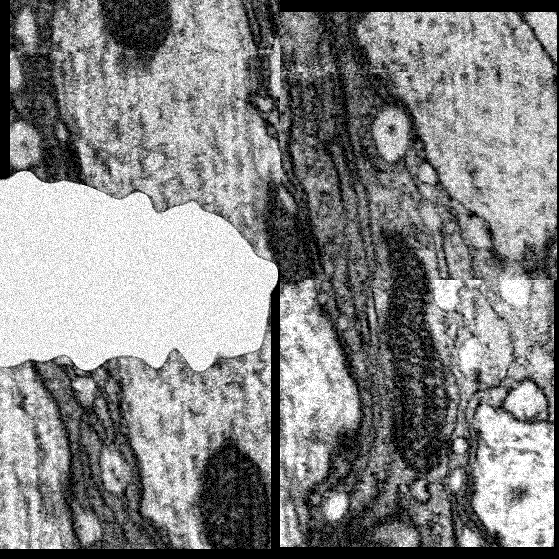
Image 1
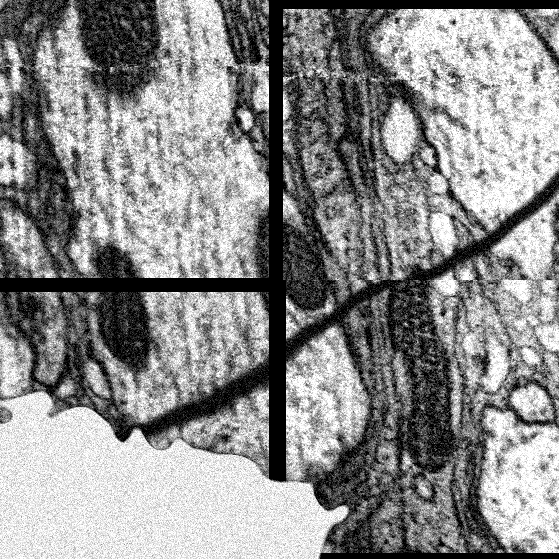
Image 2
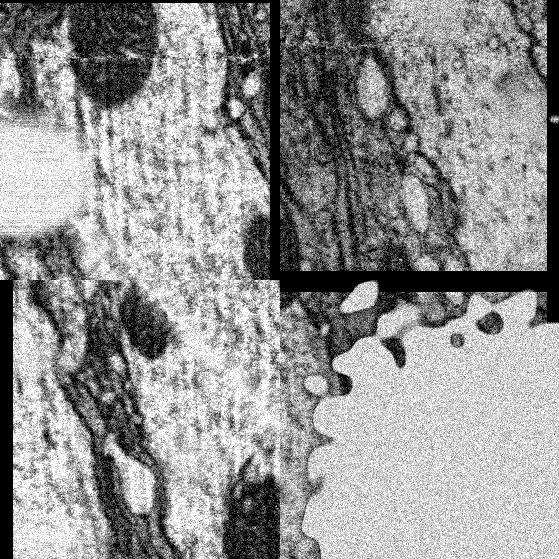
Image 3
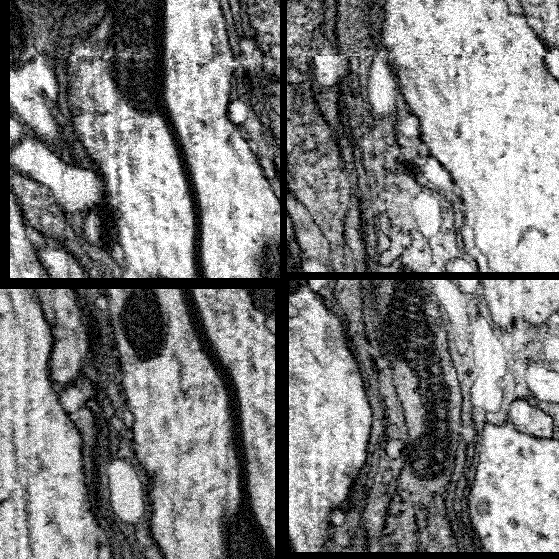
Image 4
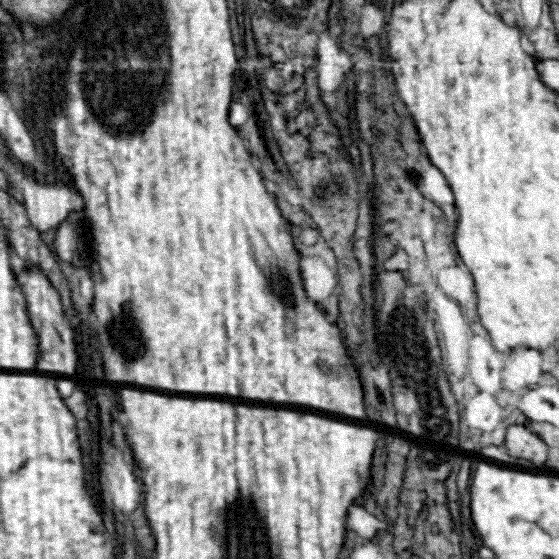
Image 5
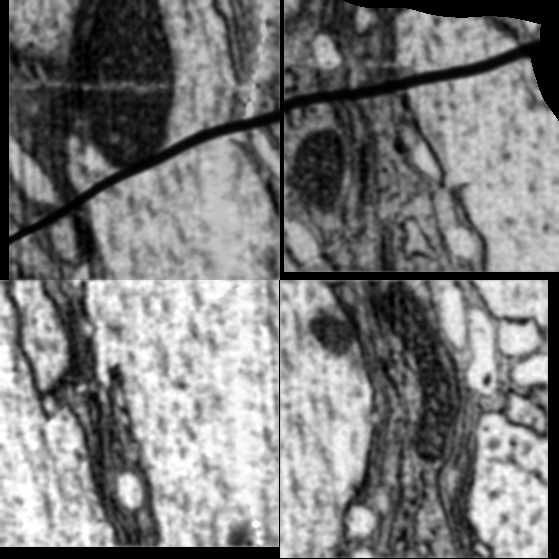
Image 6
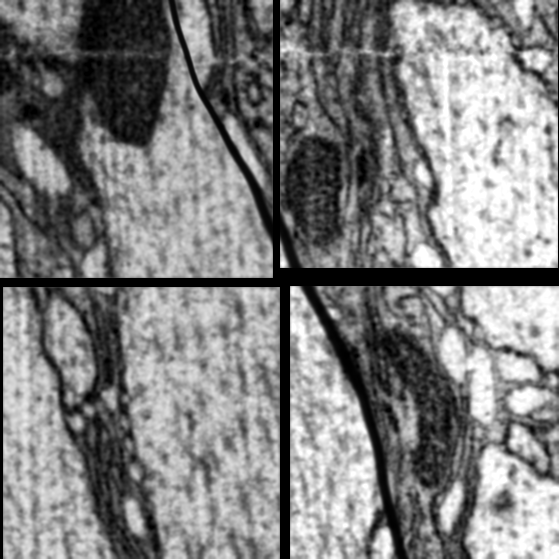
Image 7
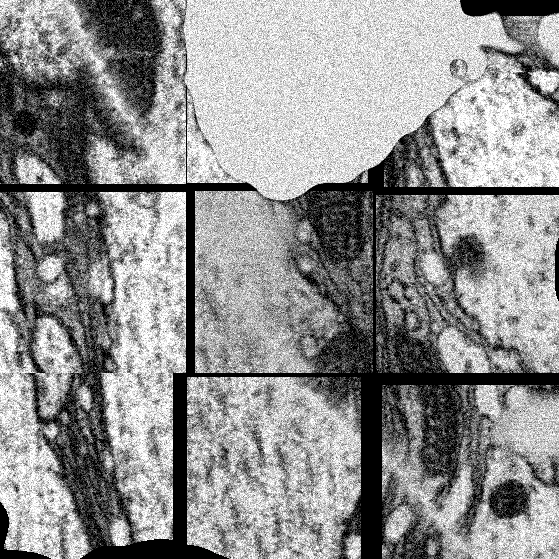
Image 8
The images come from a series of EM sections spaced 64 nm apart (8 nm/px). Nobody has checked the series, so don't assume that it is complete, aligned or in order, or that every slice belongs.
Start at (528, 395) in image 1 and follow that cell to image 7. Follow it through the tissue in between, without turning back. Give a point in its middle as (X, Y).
(522, 441)

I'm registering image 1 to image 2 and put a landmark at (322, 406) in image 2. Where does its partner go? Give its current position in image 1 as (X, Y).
(321, 418)

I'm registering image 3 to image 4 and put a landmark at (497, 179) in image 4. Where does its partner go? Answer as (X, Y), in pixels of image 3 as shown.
(481, 171)

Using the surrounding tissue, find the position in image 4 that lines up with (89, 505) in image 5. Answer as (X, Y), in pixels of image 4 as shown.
(92, 520)

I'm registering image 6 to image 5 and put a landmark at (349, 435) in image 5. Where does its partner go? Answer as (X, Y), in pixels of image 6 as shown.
(343, 432)

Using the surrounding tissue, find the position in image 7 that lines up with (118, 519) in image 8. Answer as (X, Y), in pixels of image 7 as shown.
(140, 519)

